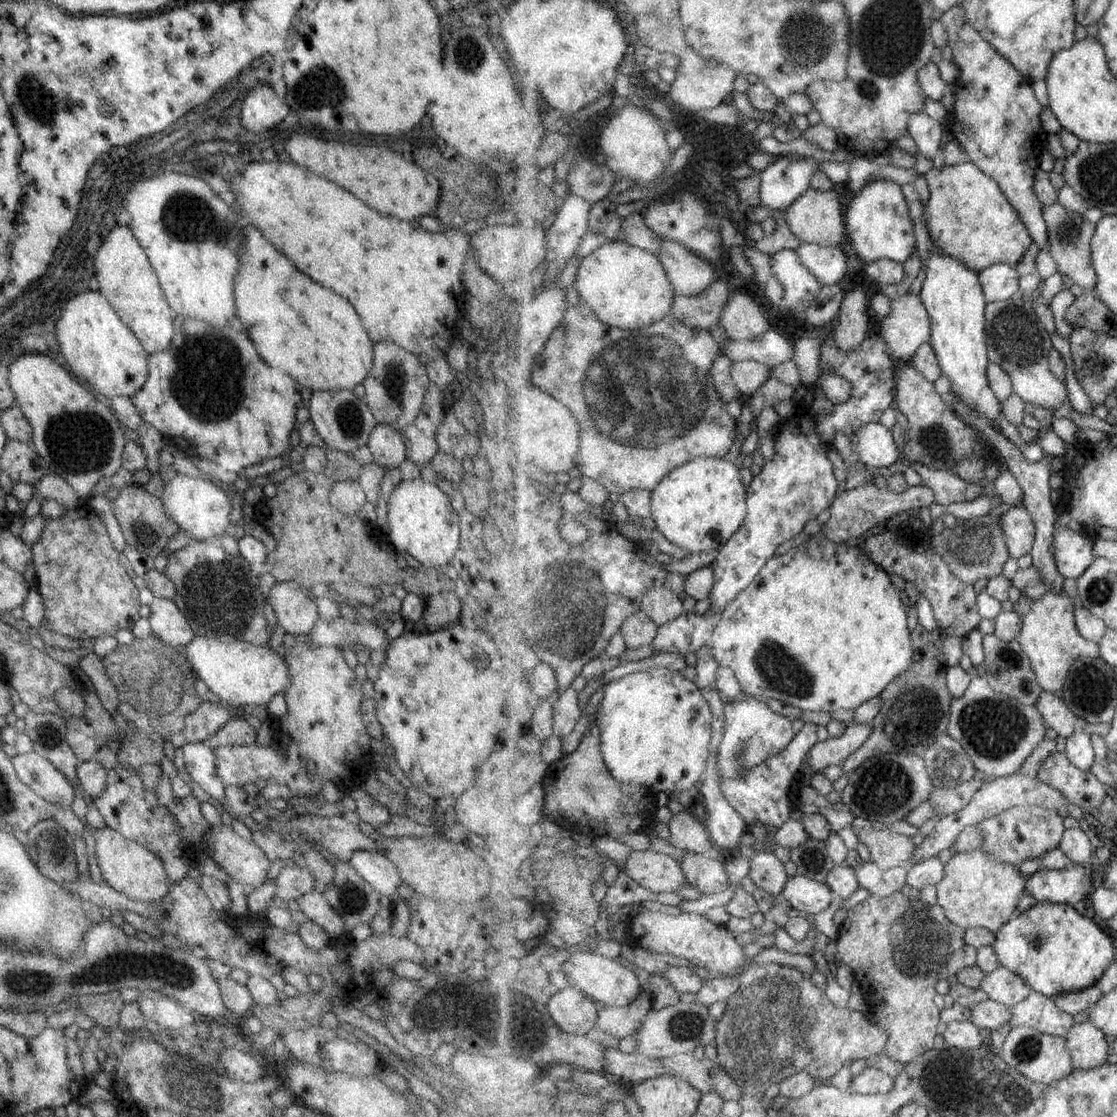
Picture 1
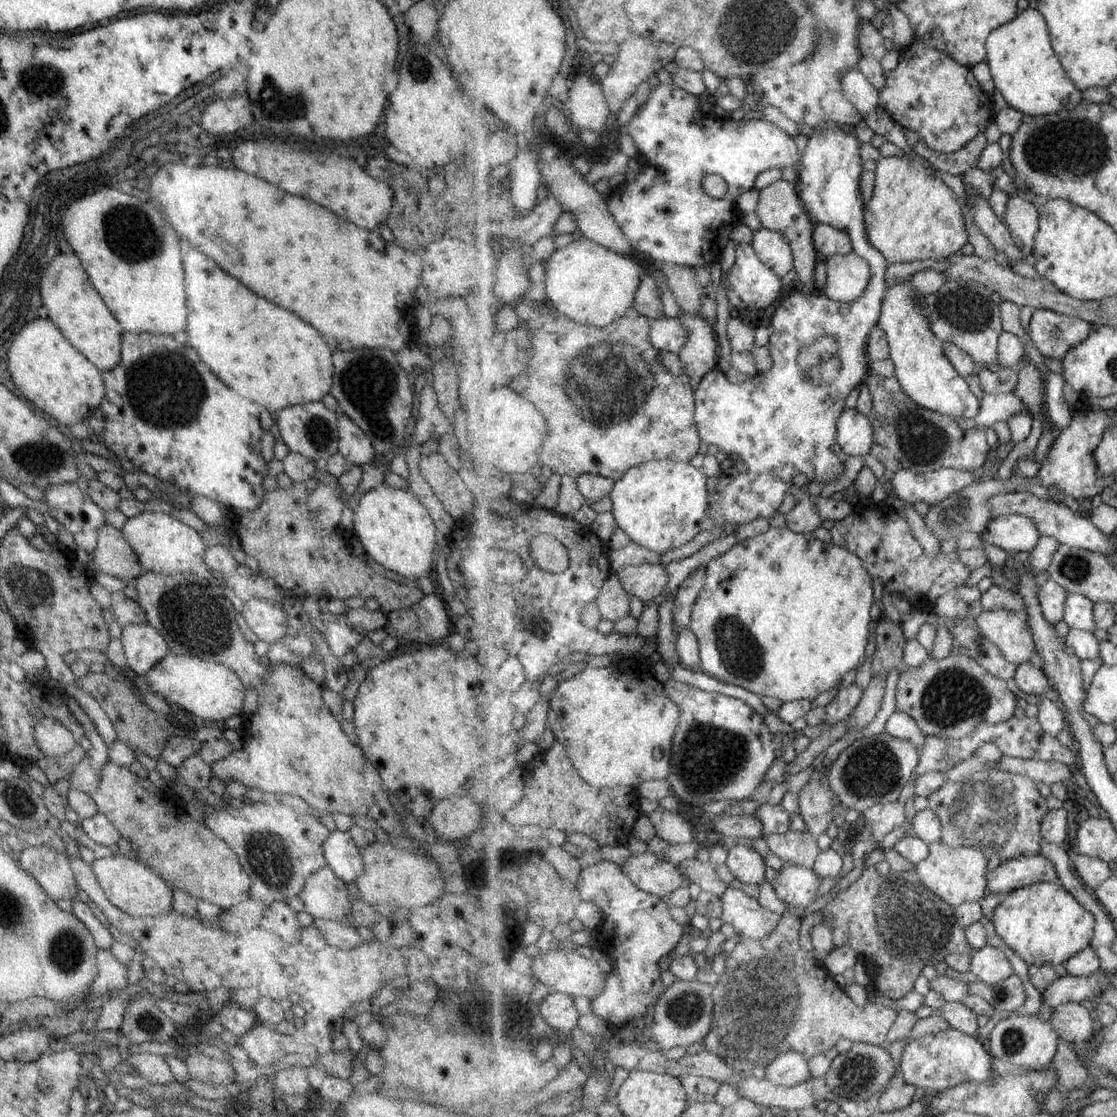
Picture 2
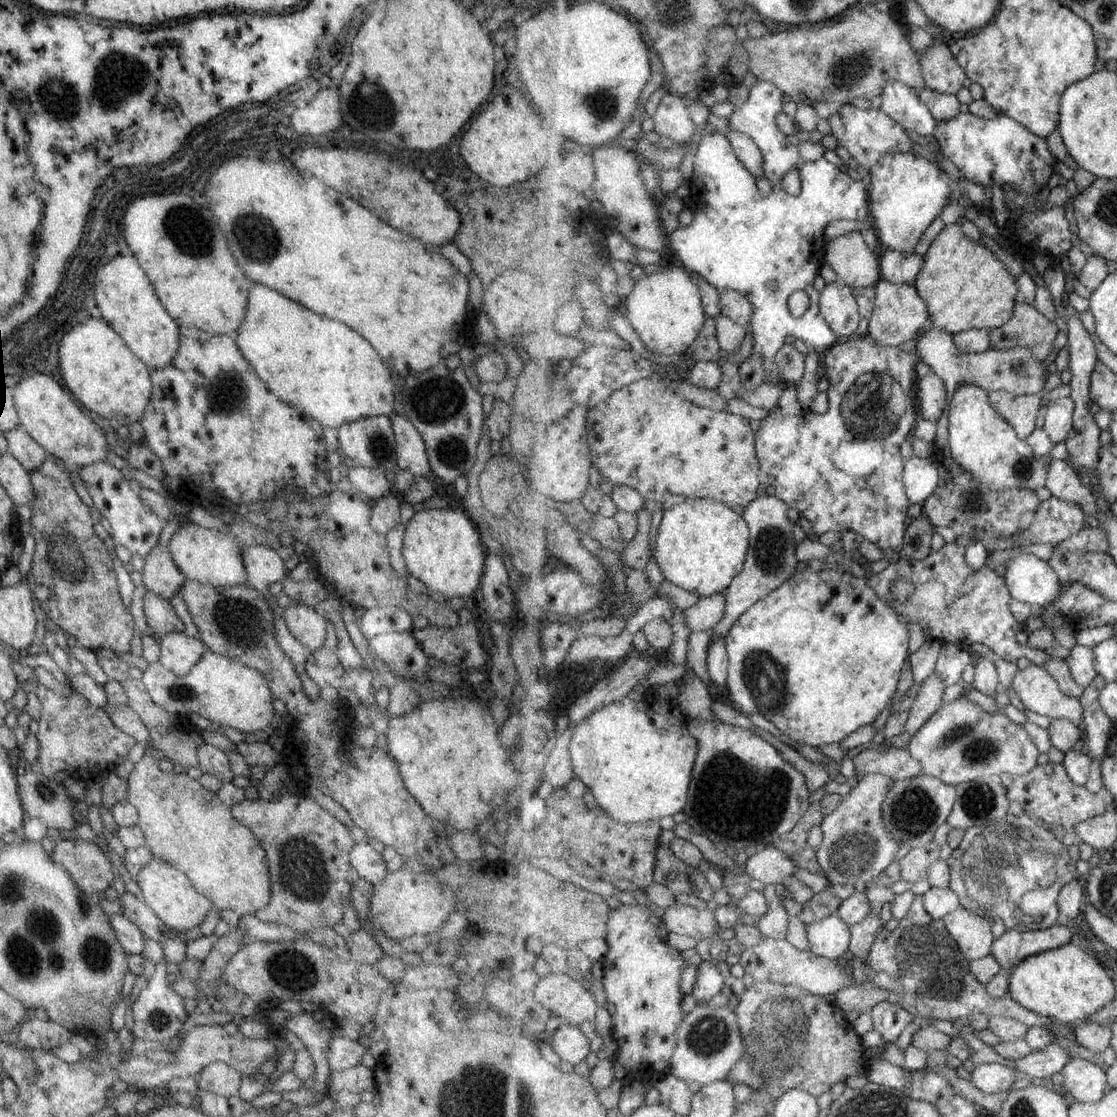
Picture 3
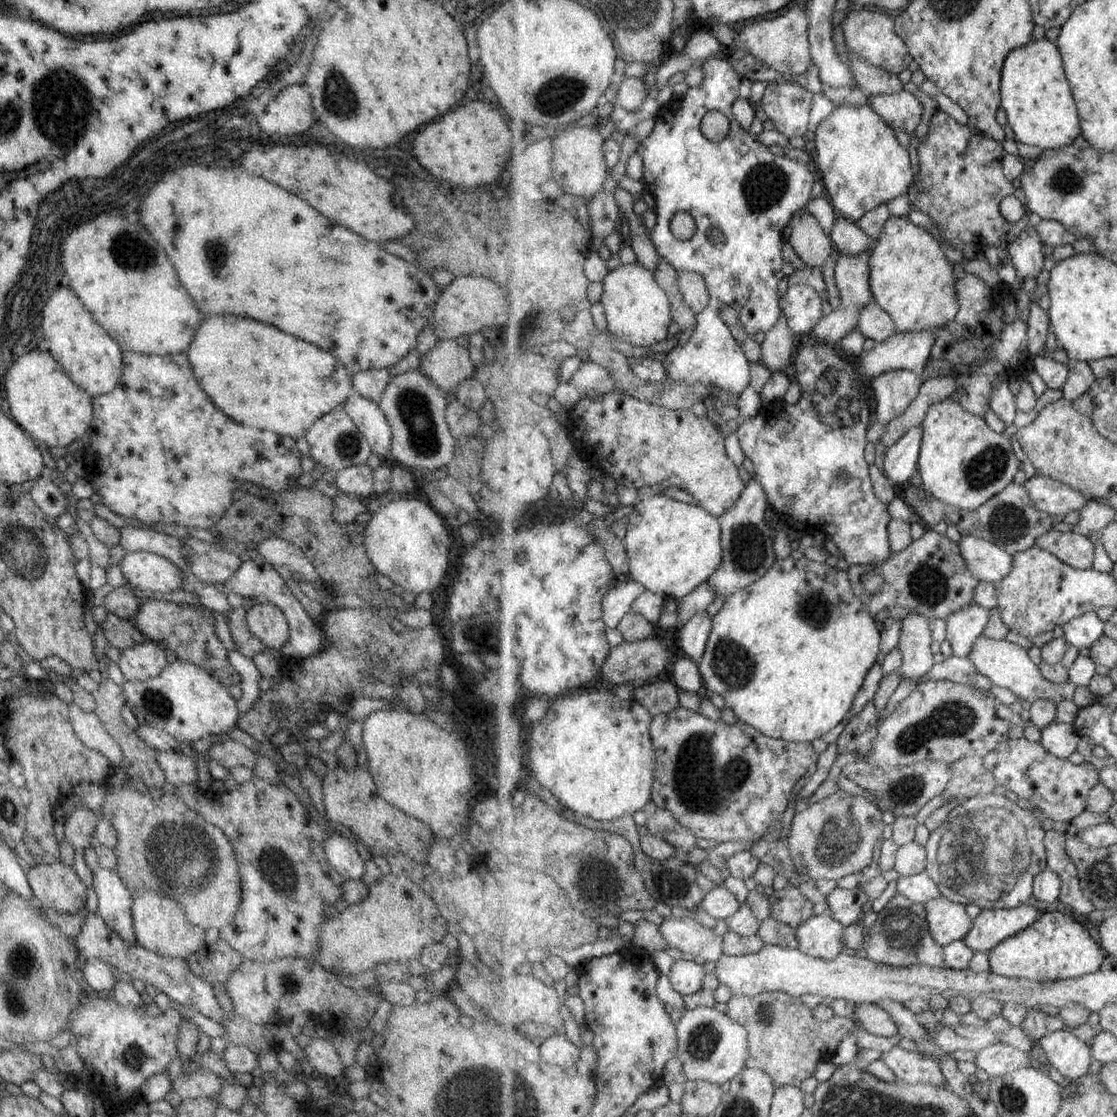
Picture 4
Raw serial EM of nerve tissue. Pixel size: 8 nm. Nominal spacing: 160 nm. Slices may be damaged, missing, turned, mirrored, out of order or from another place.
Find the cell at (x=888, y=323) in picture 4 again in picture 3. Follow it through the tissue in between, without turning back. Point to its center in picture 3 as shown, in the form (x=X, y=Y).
(x=1018, y=371)

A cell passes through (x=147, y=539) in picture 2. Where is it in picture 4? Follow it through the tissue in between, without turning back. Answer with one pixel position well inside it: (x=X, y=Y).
(x=146, y=572)

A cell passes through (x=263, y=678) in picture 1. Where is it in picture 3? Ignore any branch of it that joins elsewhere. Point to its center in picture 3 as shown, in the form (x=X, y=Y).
(x=229, y=695)

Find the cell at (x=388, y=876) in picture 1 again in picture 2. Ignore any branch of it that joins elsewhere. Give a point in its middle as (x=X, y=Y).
(x=340, y=852)

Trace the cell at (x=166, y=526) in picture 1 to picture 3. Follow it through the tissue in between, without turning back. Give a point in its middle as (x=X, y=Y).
(x=160, y=576)

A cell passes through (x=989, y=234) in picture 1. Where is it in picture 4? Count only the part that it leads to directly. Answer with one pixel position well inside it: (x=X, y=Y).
(x=911, y=278)

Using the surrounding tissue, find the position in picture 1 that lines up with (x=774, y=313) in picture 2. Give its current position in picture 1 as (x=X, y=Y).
(x=816, y=325)

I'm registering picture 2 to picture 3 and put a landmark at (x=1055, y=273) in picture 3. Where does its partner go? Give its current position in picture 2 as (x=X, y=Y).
(x=987, y=214)

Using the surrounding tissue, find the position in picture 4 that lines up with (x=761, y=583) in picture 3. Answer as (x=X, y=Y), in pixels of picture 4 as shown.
(x=739, y=580)

